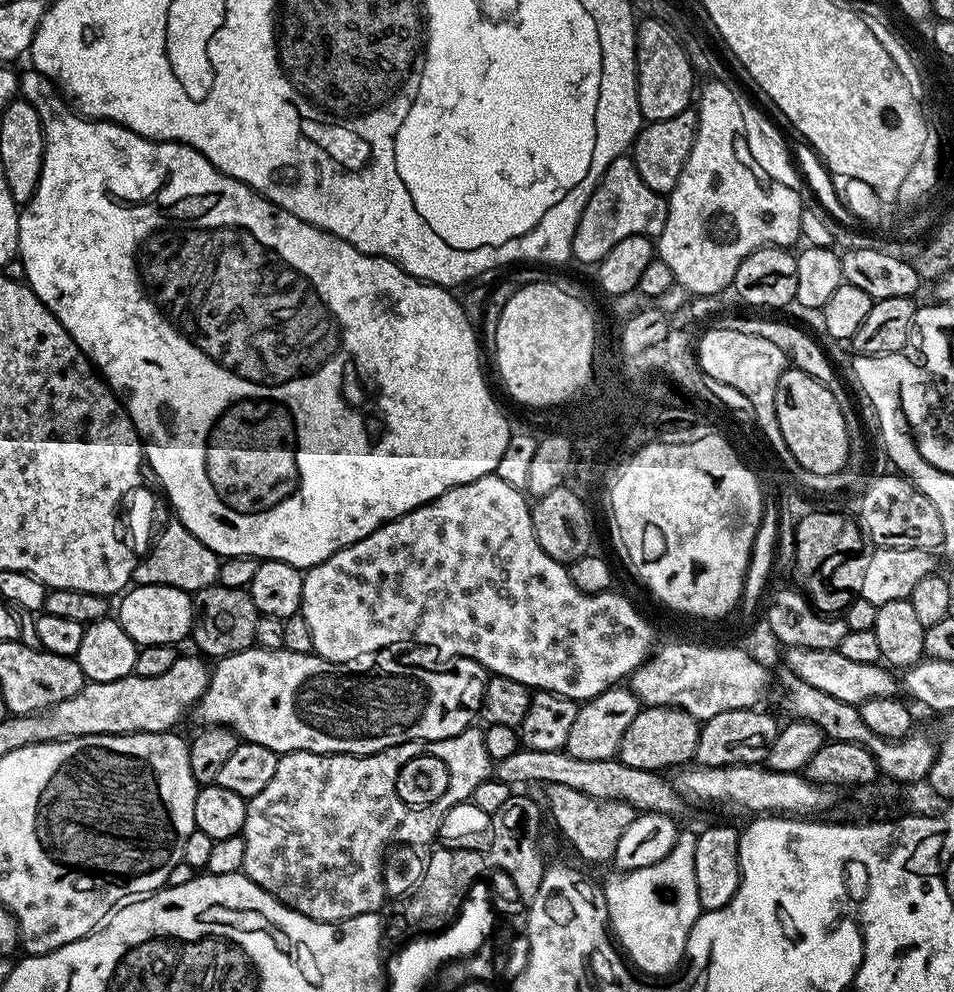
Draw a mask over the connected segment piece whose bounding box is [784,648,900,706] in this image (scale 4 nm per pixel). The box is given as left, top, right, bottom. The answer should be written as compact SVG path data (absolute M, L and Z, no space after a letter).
M790 648L785 651L787 669L802 678L810 686L817 687L824 694L838 701L859 706L870 698L896 696L899 683L887 667L880 664L855 662L843 657L839 650L830 651L806 650L805 648Z

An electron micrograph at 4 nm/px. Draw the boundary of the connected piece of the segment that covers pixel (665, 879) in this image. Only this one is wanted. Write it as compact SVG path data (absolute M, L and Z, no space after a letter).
M681 831L674 842L674 850L670 850L662 862L616 874L608 885L603 885L608 923L619 947L639 971L650 976L667 976L681 967L690 930L701 914L698 882L694 882L696 838L695 831Z

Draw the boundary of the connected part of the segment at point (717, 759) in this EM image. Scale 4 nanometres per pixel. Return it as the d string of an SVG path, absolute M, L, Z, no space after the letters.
M756 708L726 710L703 721L695 763L701 768L729 768L735 764L759 765L767 761L770 746L774 746L774 740L778 738L782 724L770 713L760 711Z

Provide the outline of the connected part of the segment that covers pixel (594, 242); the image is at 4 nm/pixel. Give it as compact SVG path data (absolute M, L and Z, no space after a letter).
M631 155L619 156L610 162L610 166L606 166L578 218L572 239L572 255L584 264L599 265L600 259L610 254L610 250L614 250L622 238L659 237L660 231L666 226L667 217L667 199L642 182L642 174L638 174L638 166L632 161Z

